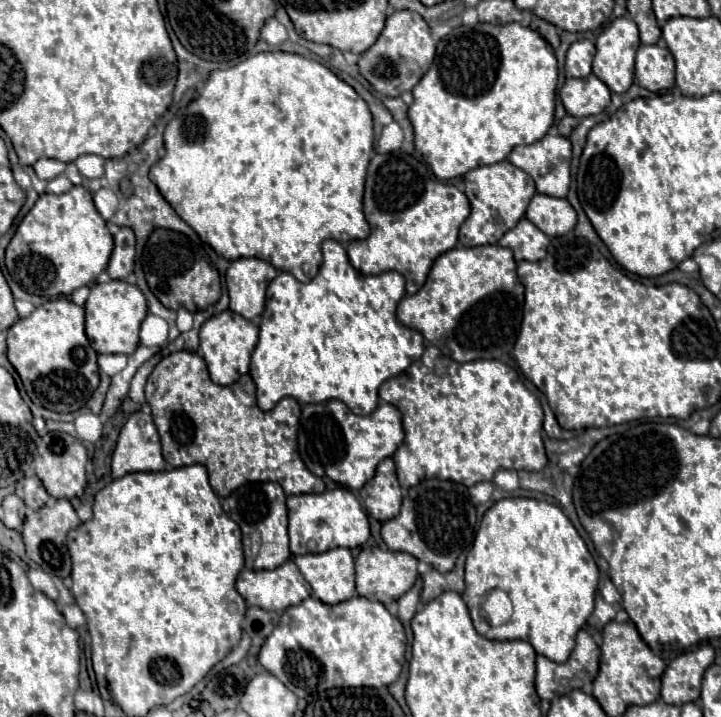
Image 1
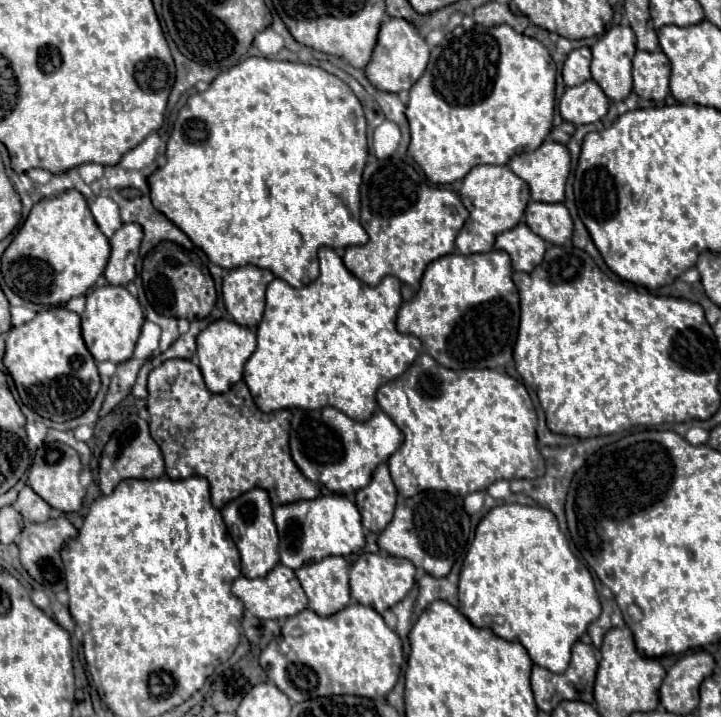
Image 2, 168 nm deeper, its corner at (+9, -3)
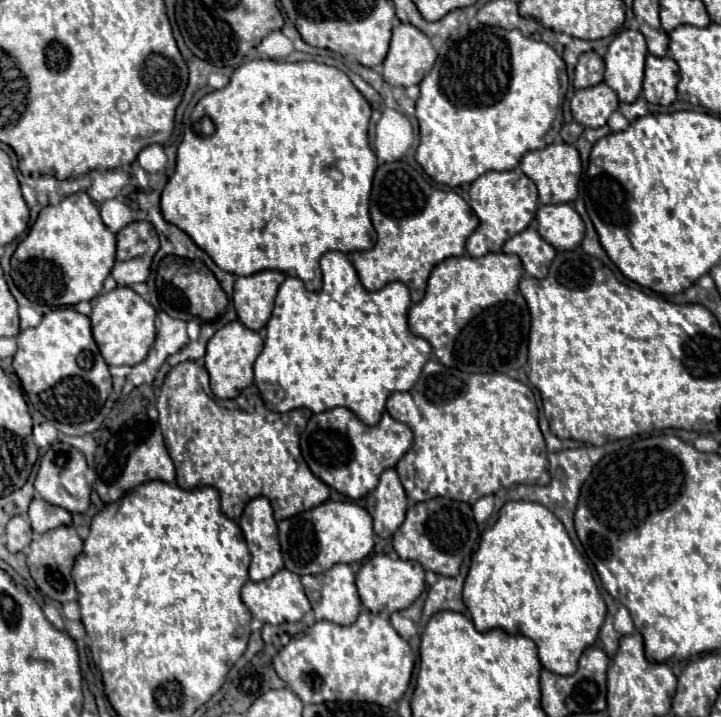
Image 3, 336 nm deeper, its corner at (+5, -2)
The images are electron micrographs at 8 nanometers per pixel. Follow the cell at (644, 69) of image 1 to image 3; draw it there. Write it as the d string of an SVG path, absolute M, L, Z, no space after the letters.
M646 55L642 95L648 103L658 103L658 105L674 103L676 83L678 83L678 65L672 57Z

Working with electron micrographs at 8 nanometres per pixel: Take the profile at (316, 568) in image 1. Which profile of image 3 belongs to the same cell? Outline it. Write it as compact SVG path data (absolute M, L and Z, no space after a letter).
M338 563L324 573L304 575L302 585L304 585L304 591L318 621L326 619L326 621L332 621L332 623L338 623L338 625L350 625L358 617L360 599L358 599L358 591L356 591L356 585L354 585L354 573L352 573L350 565Z

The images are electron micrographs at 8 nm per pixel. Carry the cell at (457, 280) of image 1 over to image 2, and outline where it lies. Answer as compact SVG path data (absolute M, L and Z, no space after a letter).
M492 250L486 254L448 254L434 260L424 276L416 296L402 304L398 310L398 330L402 334L414 334L422 340L424 350L442 366L452 370L462 368L502 368L514 356L514 344L520 324L520 304L518 290L512 282L510 256L502 250Z

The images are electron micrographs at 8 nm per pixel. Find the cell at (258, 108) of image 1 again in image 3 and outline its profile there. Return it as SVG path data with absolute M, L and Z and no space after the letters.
M272 59L248 61L232 73L230 83L224 89L212 91L196 103L190 115L190 125L184 129L184 139L178 147L176 171L172 173L172 177L168 179L162 191L162 199L160 199L162 215L168 223L186 231L190 239L200 249L204 249L222 271L234 275L252 275L254 271L276 269L282 271L284 275L296 275L298 279L302 279L308 291L318 291L322 287L322 271L318 261L326 251L342 251L342 253L366 251L376 243L376 231L368 215L368 199L372 189L372 177L378 163L368 143L368 121L370 121L368 101L352 85L348 75L340 69L314 61L302 61L302 63L286 63Z

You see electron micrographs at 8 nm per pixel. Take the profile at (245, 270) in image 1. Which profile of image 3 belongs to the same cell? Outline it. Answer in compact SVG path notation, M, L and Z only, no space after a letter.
M258 271L248 277L238 277L234 283L234 307L238 319L248 327L258 331L270 319L274 299L280 283L286 275L280 271Z

